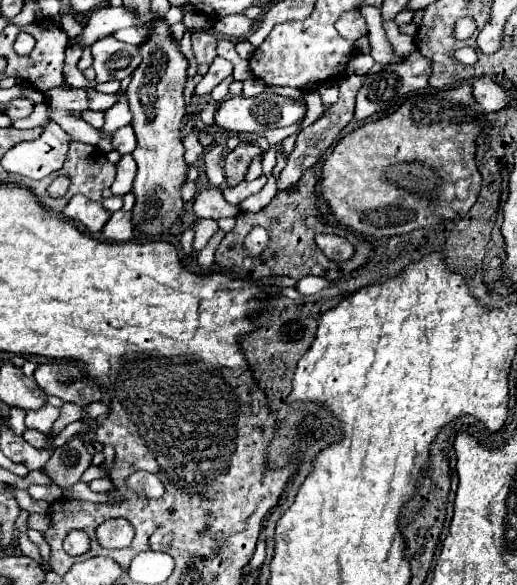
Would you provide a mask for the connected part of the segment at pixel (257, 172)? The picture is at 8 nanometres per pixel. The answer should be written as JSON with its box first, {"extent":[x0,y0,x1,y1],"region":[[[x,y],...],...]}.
{"extent":[246,155,262,181],"region":[[[262,155],[260,157],[254,157],[248,165],[248,173],[246,173],[246,181],[254,181],[258,177],[262,177]]]}

